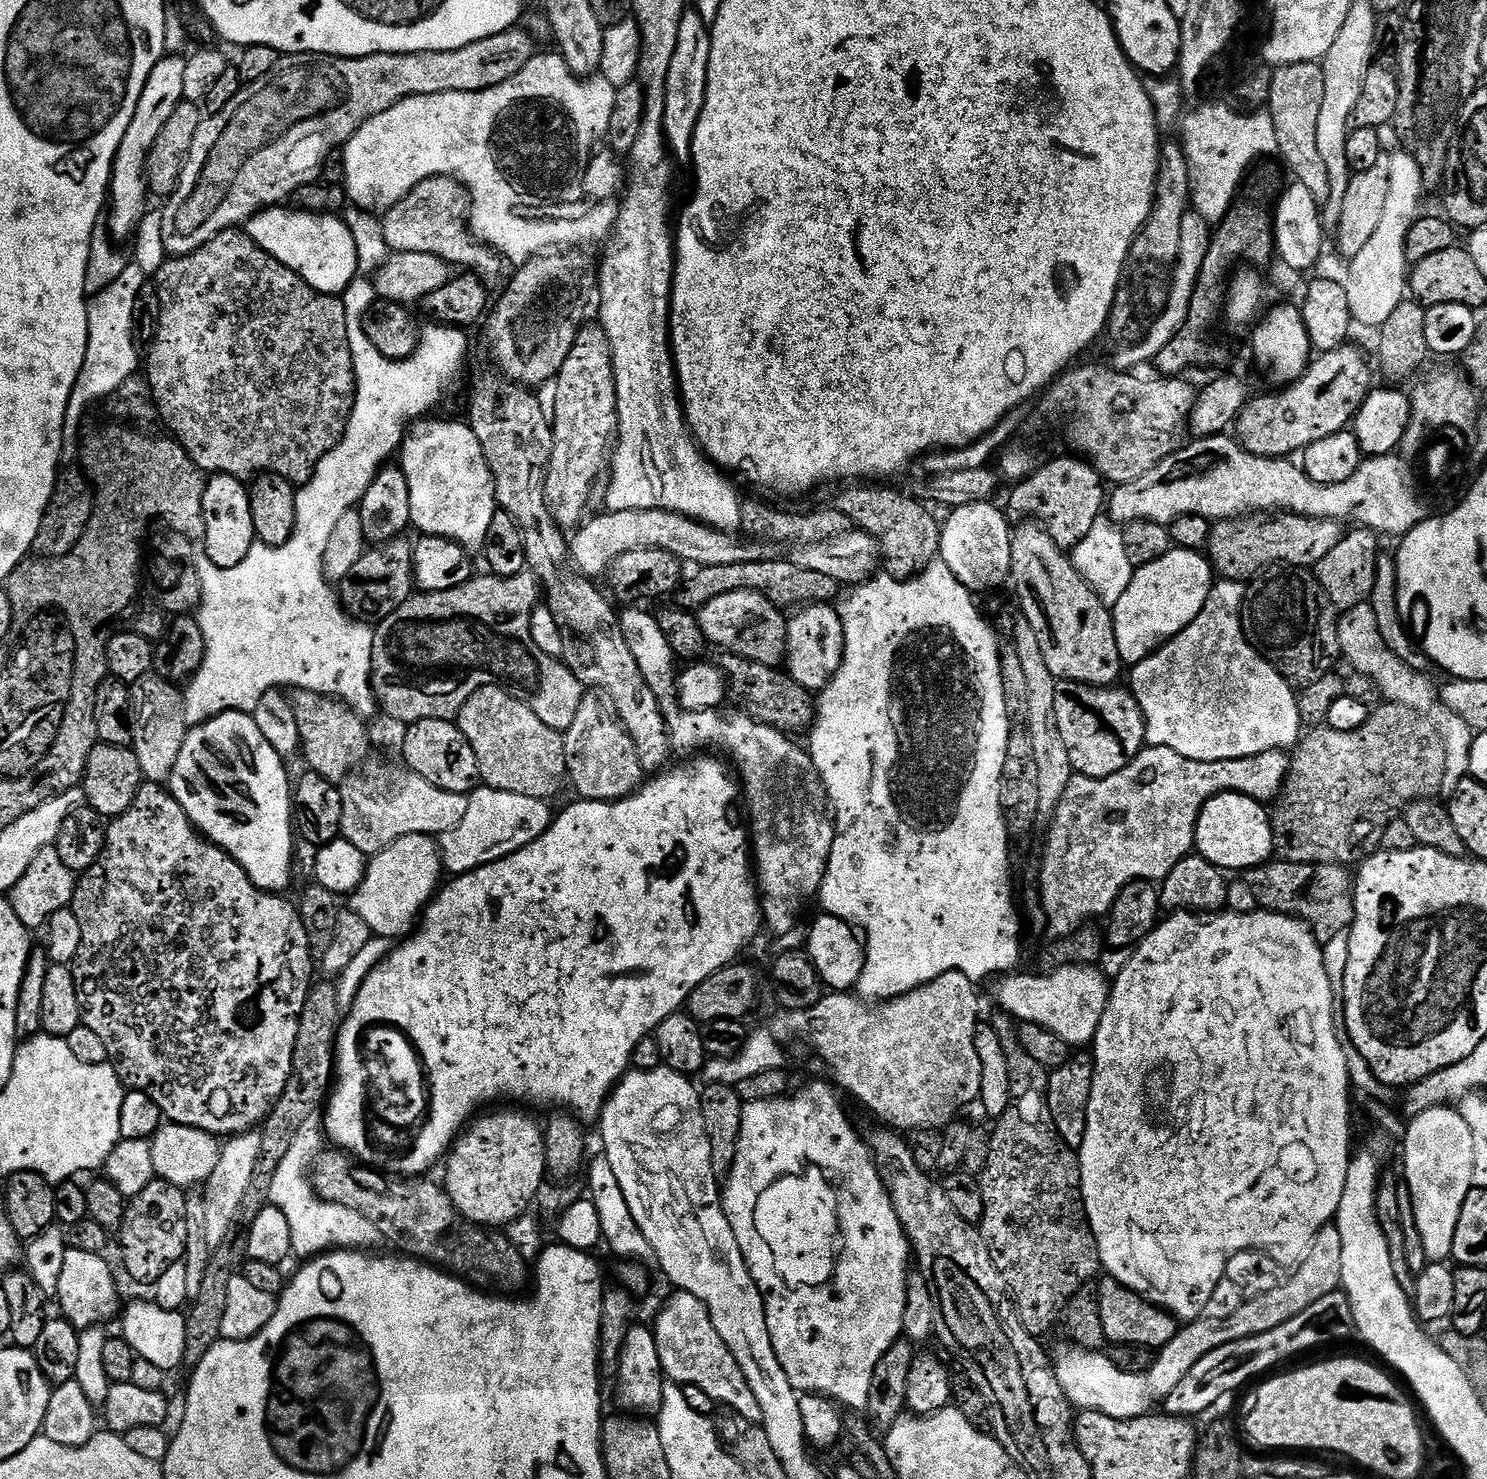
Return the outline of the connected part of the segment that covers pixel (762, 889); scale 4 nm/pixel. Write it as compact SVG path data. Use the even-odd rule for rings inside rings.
M628 606L625 612L619 613L620 625L622 626L622 634L626 638L626 646L630 646L630 654L634 654L634 662L638 662L638 670L642 670L642 678L646 678L646 682L650 686L650 690L654 690L657 700L660 702L660 707L664 709L666 713L666 719L668 722L668 735L670 737L670 744L673 749L676 748L680 752L692 752L691 754L699 753L701 750L716 750L712 748L721 748L725 752L723 755L727 757L729 761L734 765L736 763L735 771L740 771L739 779L742 781L742 792L748 795L748 812L752 815L752 828L750 824L750 852L754 857L754 879L758 885L758 892L760 895L760 910L762 913L763 923L766 928L769 928L776 936L784 936L792 927L796 924L796 919L800 916L800 911L808 904L808 899L815 897L820 890L820 883L822 878L826 874L828 869L828 859L830 858L830 850L832 849L832 843L836 837L836 826L833 817L830 815L830 805L828 802L828 791L826 786L822 782L822 778L818 774L818 770L814 766L812 757L808 755L807 751L803 747L800 748L795 744L791 735L782 733L776 728L771 728L768 724L760 724L753 716L747 716L743 710L737 710L735 707L728 708L729 706L721 706L719 708L707 708L701 712L691 712L685 708L678 706L676 698L676 685L678 683L678 657L670 650L670 642L666 642L666 634L662 634L662 626L658 626L655 615L650 611L647 612L647 607L644 606Z

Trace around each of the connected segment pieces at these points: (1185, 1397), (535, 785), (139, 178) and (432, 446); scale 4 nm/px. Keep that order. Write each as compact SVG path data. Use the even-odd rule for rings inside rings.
M1337 1290L1326 1294L1326 1298L1318 1298L1314 1306L1309 1306L1307 1310L1302 1310L1302 1314L1290 1318L1290 1322L1282 1322L1282 1326L1277 1326L1275 1330L1266 1330L1266 1334L1254 1334L1238 1342L1226 1342L1226 1346L1218 1346L1218 1350L1210 1350L1210 1354L1206 1354L1202 1362L1196 1363L1190 1369L1190 1374L1186 1374L1186 1378L1182 1378L1182 1382L1178 1382L1178 1386L1174 1386L1174 1390L1163 1397L1163 1411L1169 1416L1196 1418L1192 1416L1210 1411L1223 1396L1238 1391L1255 1376L1263 1377L1279 1369L1283 1360L1288 1360L1299 1352L1308 1352L1327 1340L1344 1340L1348 1335L1353 1335L1355 1327L1352 1303L1345 1292Z
M491 684L470 694L460 711L458 727L466 734L466 742L474 746L474 754L478 754L480 779L487 787L551 801L566 784L568 767L563 735L546 726L509 689Z
M165 54L154 66L154 70L150 70L150 78L146 78L142 98L138 98L138 110L134 110L130 130L126 130L126 138L122 138L118 146L118 154L112 164L110 209L106 216L106 227L117 241L131 241L146 213L144 203L150 200L146 179L148 155L158 134L162 134L162 126L170 122L170 114L174 114L174 110L178 110L178 106L184 100L186 64L187 59L183 55Z
M432 418L417 419L407 429L399 453L399 463L410 486L411 527L417 528L417 533L425 536L444 536L447 540L453 540L467 548L469 553L479 553L486 542L486 530L490 530L490 521L498 510L492 471L471 426L467 423L451 424L448 420L428 419Z

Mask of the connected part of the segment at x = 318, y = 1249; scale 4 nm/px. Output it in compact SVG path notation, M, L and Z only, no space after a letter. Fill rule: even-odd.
M319 1123L302 1126L299 1134L290 1142L290 1150L286 1150L286 1158L282 1158L270 1182L268 1199L271 1207L280 1208L290 1222L292 1256L296 1258L315 1258L333 1250L372 1250L382 1240L378 1226L370 1222L370 1218L362 1218L362 1214L350 1206L335 1204L317 1196L310 1179L310 1169L325 1148L326 1136Z

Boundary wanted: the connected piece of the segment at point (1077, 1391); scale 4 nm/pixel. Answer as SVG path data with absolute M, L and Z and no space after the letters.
M1067 1346L1054 1356L1056 1377L1066 1394L1066 1398L1077 1409L1101 1412L1110 1418L1129 1420L1145 1415L1154 1401L1148 1381L1141 1373L1124 1372L1114 1366L1111 1355L1100 1350L1089 1350Z

